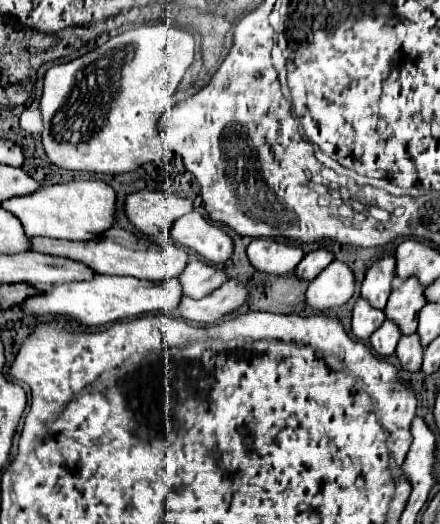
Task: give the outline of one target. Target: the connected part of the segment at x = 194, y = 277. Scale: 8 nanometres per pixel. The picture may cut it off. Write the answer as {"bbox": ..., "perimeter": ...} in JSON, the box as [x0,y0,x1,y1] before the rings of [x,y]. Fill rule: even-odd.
{"bbox":[179,260,227,298],"perimeter":[[[191,260],[179,282],[183,286],[185,296],[203,298],[227,282],[227,272],[219,266],[211,266],[201,260]]]}

